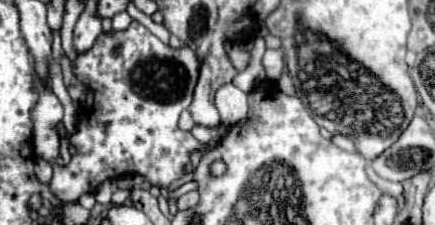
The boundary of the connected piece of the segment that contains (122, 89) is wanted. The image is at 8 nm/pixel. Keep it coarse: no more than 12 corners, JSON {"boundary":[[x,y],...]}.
{"boundary":[[144,25],[102,33],[76,153],[50,189],[76,203],[104,179],[170,187],[200,145],[178,117],[200,61]]}

